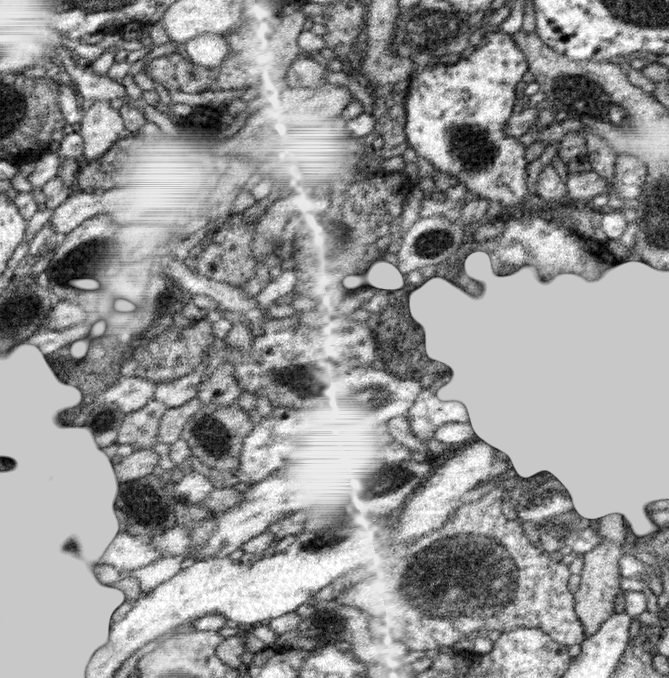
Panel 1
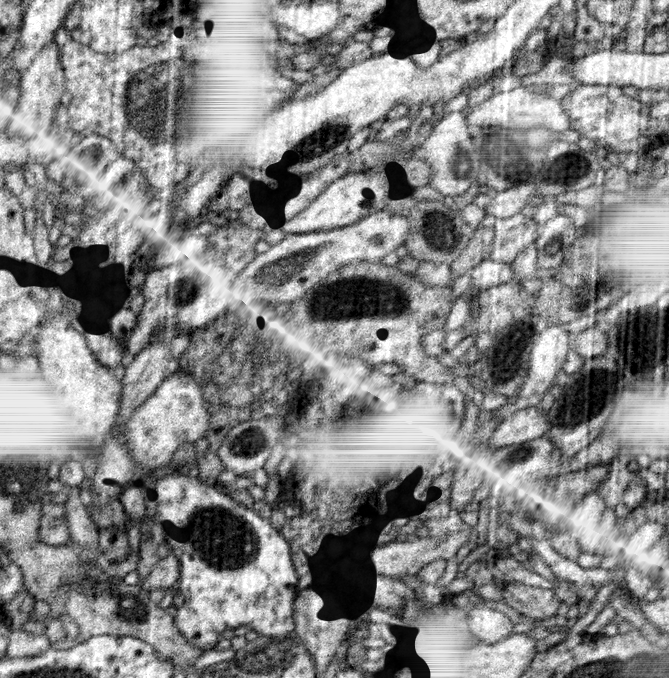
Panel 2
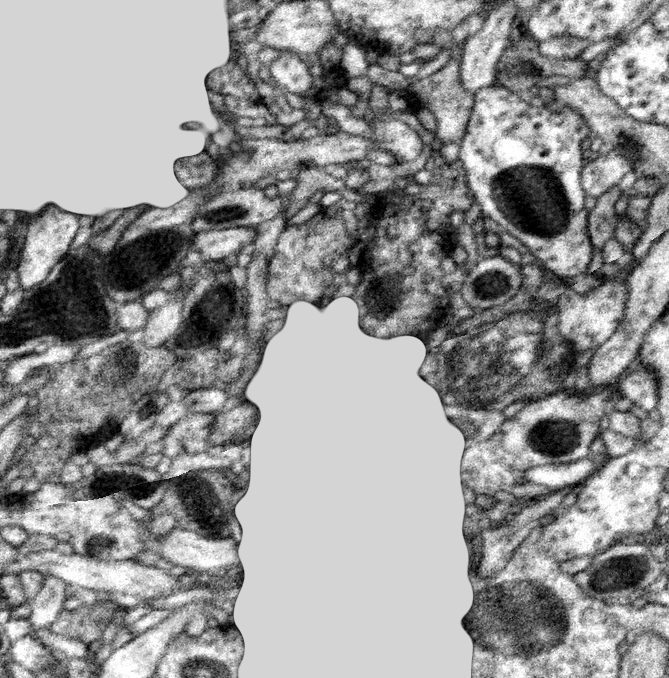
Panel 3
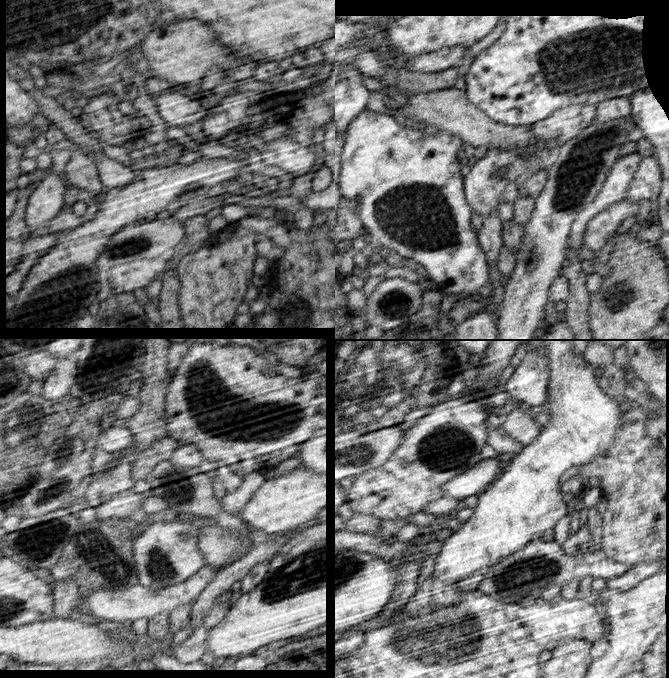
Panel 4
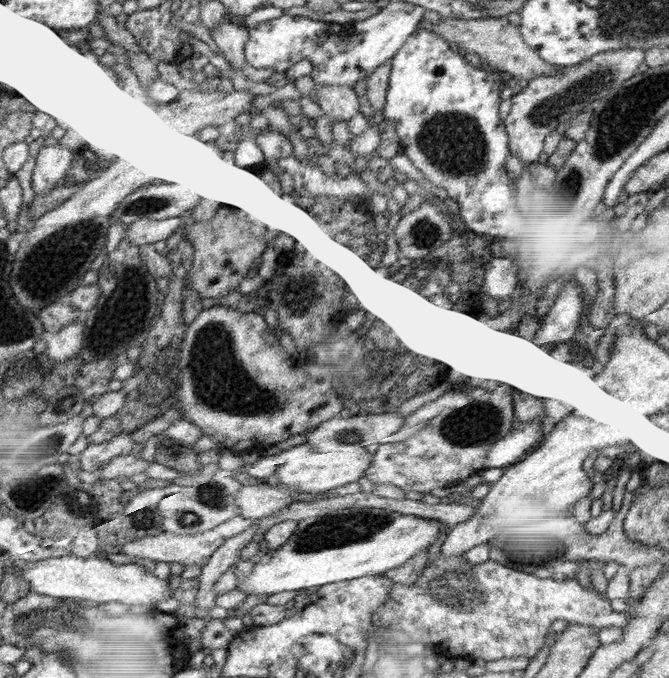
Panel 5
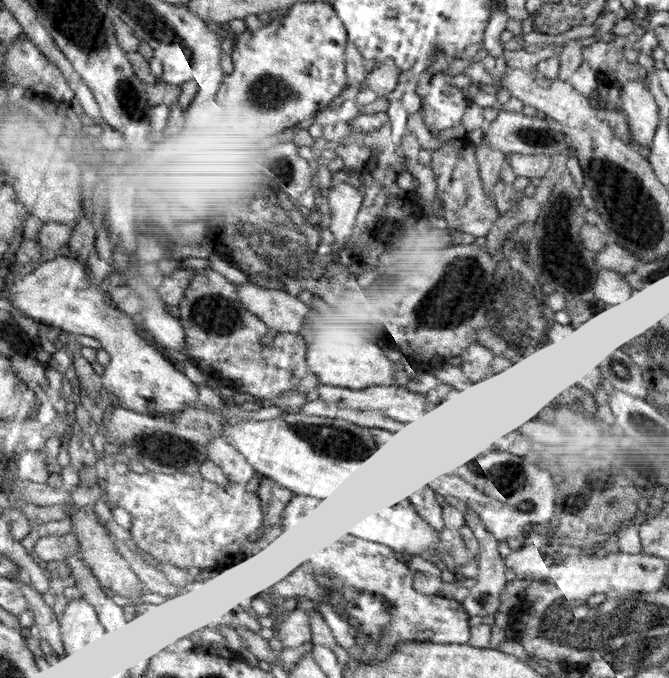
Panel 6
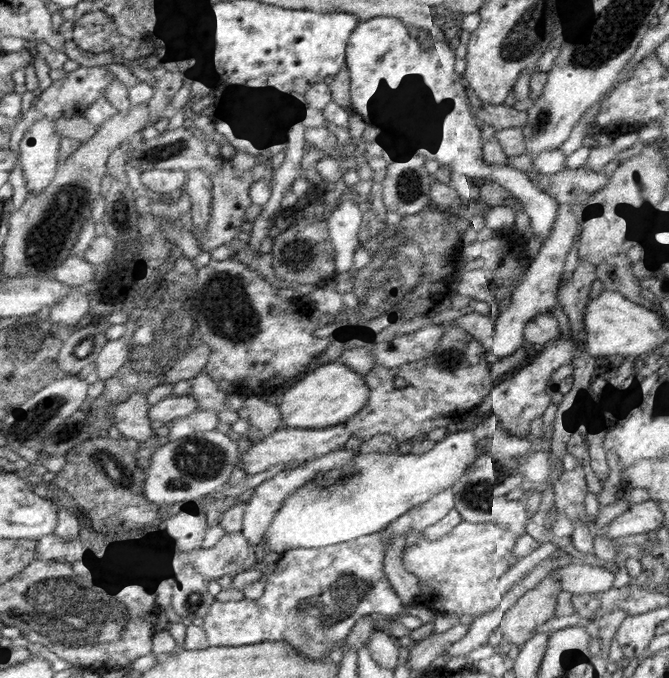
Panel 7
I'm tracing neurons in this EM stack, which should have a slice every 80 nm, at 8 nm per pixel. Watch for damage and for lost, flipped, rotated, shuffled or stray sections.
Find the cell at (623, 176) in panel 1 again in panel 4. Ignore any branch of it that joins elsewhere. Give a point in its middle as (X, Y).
(599, 232)

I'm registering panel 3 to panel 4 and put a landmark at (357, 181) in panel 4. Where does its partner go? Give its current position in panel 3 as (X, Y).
(476, 155)

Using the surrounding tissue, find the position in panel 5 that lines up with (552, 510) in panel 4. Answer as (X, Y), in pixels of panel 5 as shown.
(578, 485)

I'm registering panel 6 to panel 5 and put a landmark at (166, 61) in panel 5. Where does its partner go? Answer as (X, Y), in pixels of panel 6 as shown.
(556, 34)

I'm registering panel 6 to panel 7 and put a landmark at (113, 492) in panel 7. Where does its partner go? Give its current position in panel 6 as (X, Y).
(584, 514)

